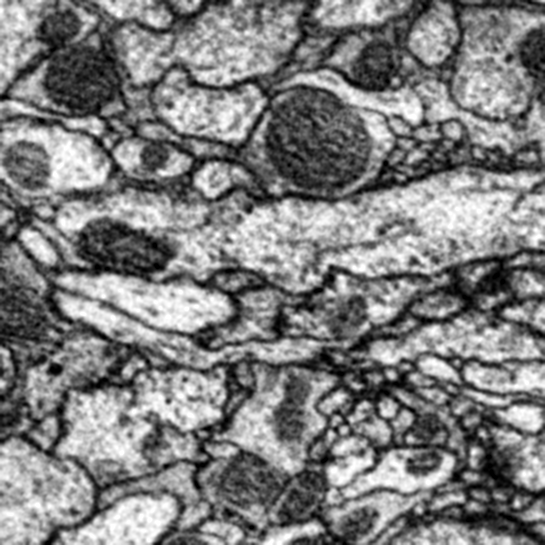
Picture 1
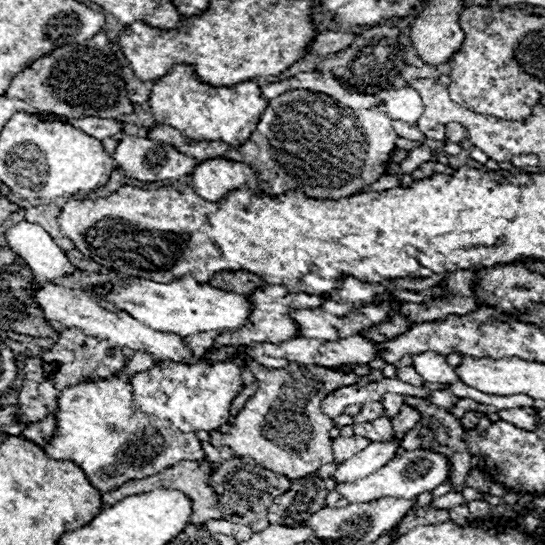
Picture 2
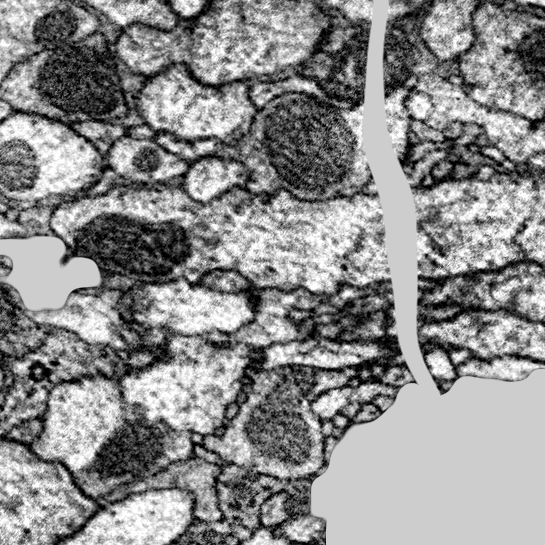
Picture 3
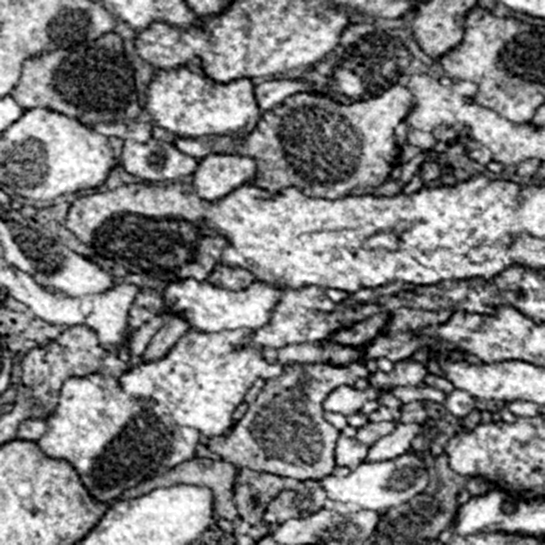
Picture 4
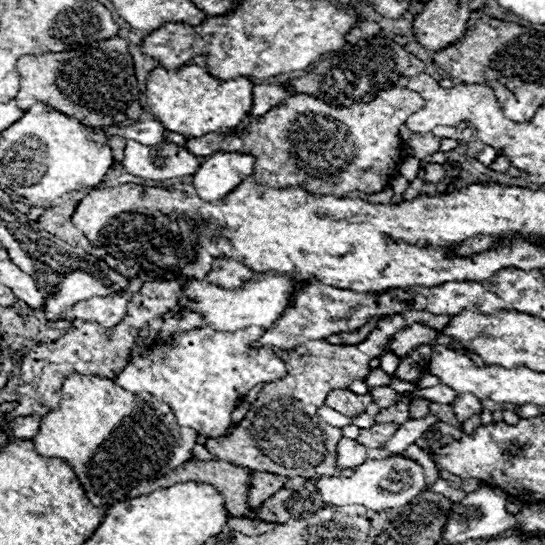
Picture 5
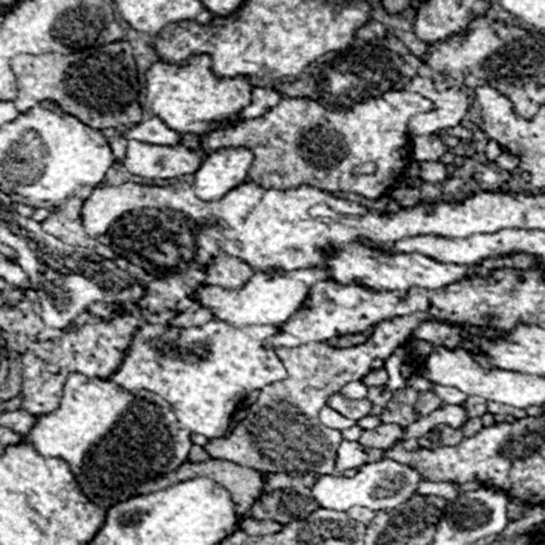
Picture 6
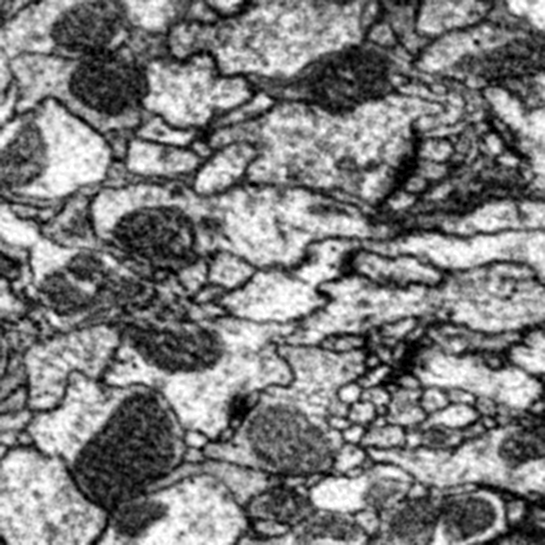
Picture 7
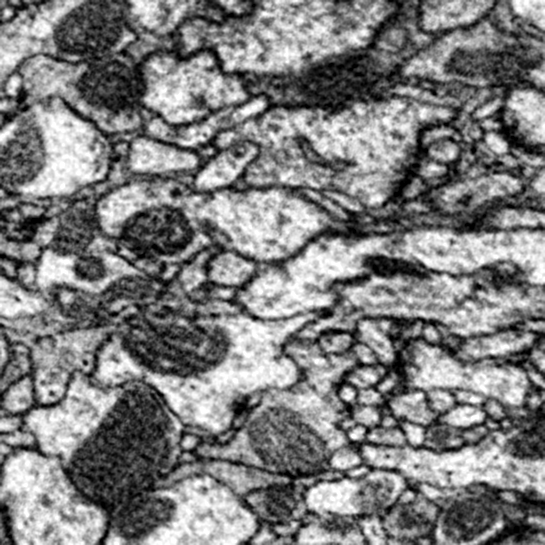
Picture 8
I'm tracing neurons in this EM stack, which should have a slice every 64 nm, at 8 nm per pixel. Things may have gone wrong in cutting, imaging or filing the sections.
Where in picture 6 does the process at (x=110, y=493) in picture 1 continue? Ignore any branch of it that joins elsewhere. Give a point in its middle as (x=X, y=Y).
(x=244, y=484)

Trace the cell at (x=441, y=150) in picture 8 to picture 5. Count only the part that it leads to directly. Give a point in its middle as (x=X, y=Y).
(x=424, y=144)

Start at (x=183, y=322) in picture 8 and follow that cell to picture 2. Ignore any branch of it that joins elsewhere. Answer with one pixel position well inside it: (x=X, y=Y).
(x=196, y=398)

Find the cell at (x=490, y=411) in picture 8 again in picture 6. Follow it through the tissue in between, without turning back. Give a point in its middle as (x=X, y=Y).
(x=475, y=407)

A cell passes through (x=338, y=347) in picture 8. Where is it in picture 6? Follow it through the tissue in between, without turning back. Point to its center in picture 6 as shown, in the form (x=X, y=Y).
(x=347, y=341)

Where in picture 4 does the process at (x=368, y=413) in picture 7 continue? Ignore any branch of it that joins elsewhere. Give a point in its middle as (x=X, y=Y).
(x=346, y=401)

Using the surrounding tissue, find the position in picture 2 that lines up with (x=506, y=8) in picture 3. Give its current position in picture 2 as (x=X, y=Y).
(x=495, y=10)

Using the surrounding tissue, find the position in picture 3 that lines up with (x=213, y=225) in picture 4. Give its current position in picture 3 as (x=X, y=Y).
(x=205, y=226)

